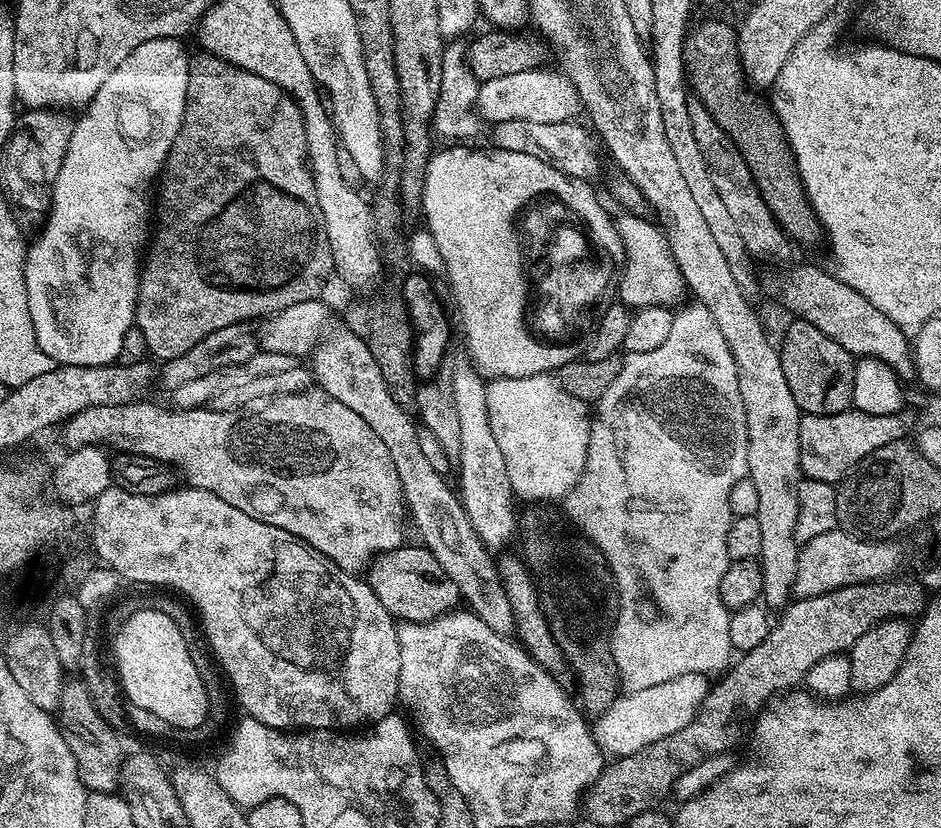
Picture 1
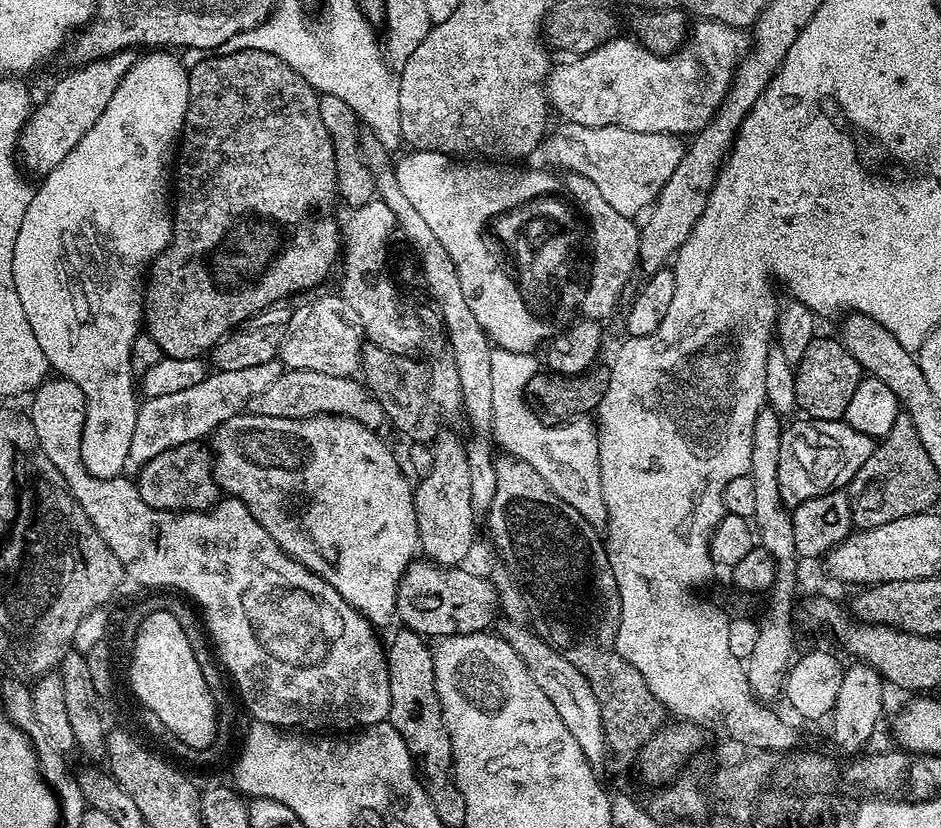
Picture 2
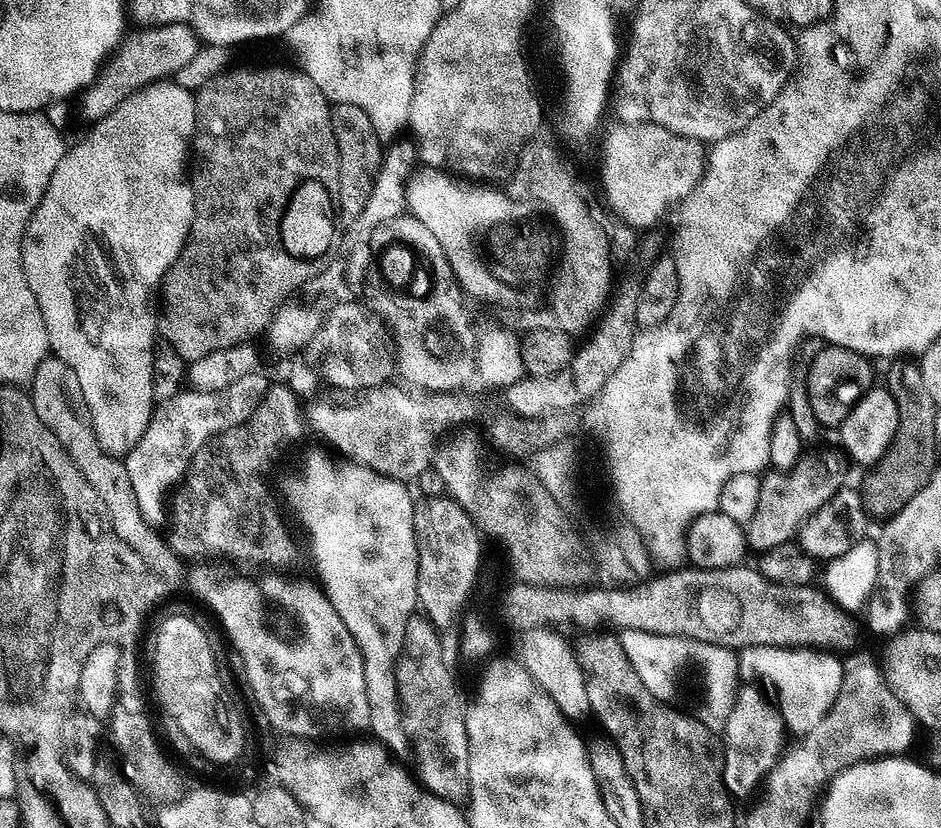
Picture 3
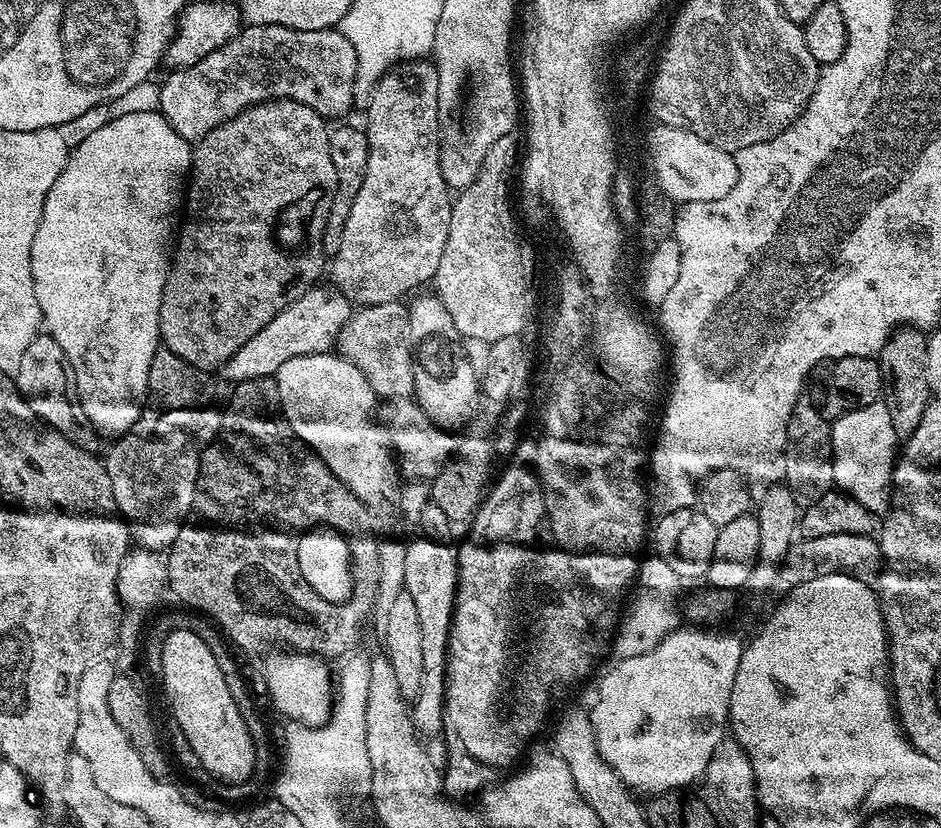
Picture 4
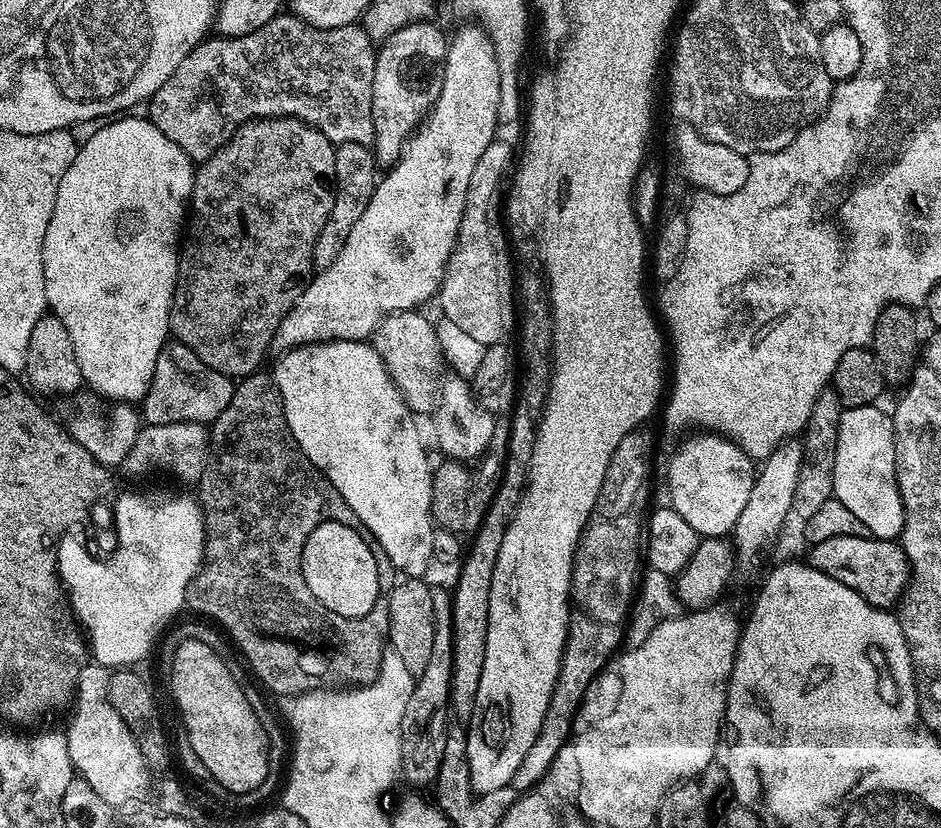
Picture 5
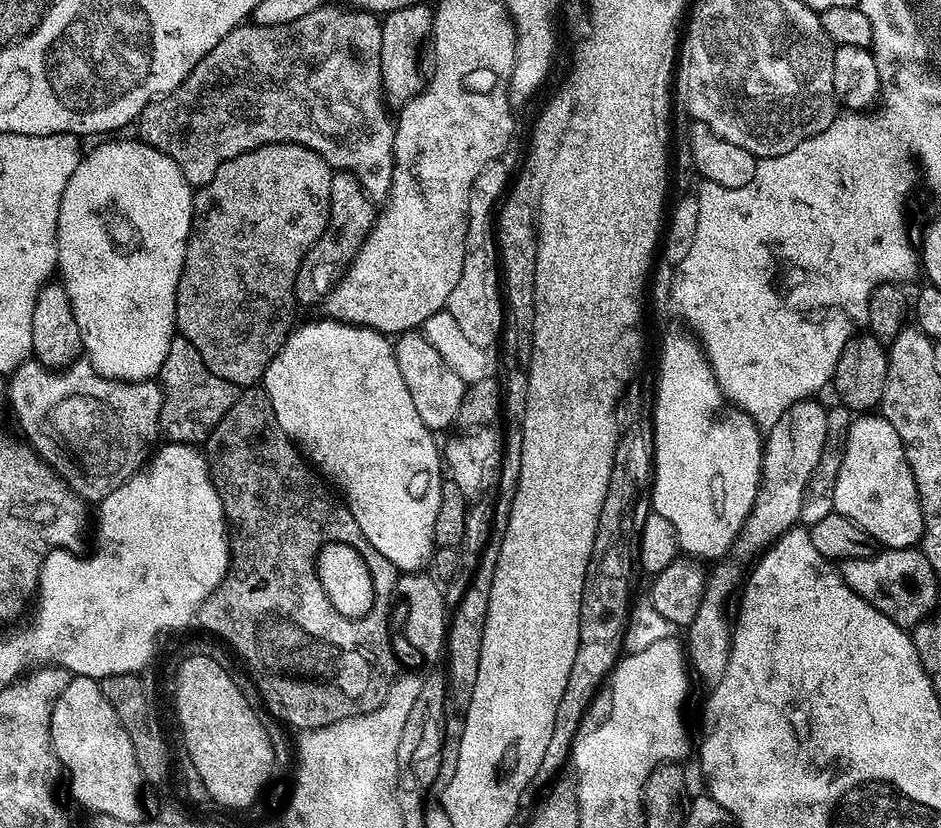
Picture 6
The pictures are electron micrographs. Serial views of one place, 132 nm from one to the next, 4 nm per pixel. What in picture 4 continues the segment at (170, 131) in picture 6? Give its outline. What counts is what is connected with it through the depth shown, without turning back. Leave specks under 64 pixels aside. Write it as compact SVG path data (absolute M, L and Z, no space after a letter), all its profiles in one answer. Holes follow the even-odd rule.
M250 24L241 27L239 34L234 38L230 38L230 42L226 42L226 46L218 46L218 50L214 50L214 54L206 54L206 58L202 58L202 62L194 62L194 66L186 66L185 68L177 68L169 71L168 77L164 80L164 85L160 88L160 104L158 111L167 118L170 126L174 126L174 130L178 130L178 134L182 134L182 138L189 142L201 140L206 134L210 134L210 130L214 130L226 122L230 118L237 116L242 110L246 110L255 104L261 104L264 100L293 100L294 102L302 102L306 106L310 106L310 110L314 110L319 116L331 118L331 116L344 116L352 108L352 100L357 99L356 95L356 71L358 70L358 58L354 52L354 46L350 44L350 38L346 38L336 28L327 28L326 30L294 30L290 26L278 26L277 24Z

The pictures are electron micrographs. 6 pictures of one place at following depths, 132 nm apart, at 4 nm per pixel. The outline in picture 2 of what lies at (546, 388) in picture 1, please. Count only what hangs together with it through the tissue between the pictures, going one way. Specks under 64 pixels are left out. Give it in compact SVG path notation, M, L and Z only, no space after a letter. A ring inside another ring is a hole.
M493 347L490 354L490 371L493 387L494 414L492 415L491 439L498 445L501 453L515 456L517 460L526 462L546 478L546 486L562 498L562 502L570 502L586 522L590 522L597 530L608 523L606 502L602 502L602 474L598 462L598 434L596 424L588 416L578 416L563 422L545 422L528 407L526 393L528 383L541 371L542 364L531 352L511 352L505 348Z

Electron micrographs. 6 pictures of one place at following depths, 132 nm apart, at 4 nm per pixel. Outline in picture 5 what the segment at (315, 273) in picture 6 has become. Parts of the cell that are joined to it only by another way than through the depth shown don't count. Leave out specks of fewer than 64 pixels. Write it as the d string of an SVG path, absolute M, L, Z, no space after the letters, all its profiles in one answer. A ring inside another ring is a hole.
M355 144L335 145L336 157L334 158L334 174L336 182L334 191L334 206L330 210L330 218L326 218L326 226L322 226L322 234L318 234L318 242L314 242L314 254L312 255L313 269L319 270L330 266L334 258L338 258L342 246L346 246L346 237L350 235L350 226L362 218L366 206L370 206L370 198L374 194L378 183L377 161L371 151Z

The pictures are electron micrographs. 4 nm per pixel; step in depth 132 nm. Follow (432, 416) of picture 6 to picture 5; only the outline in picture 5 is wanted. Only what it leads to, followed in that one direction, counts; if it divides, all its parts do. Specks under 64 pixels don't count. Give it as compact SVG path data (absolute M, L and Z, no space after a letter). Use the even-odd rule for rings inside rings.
M423 311L399 312L387 318L376 327L370 337L370 343L382 358L390 378L398 386L404 401L413 413L428 412L442 396L440 379L446 373L444 355L438 346L436 325L423 316Z

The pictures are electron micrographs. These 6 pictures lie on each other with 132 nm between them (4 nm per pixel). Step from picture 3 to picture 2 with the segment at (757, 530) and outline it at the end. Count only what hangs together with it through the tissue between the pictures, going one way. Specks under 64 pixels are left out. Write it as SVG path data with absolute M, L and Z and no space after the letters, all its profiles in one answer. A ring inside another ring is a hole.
M811 418L793 419L792 425L785 427L780 434L780 453L778 454L778 494L783 507L791 510L803 502L815 496L821 496L827 492L847 489L848 483L854 478L854 474L870 458L870 454L876 449L877 441L871 436L862 434L848 425L847 420L814 420Z

